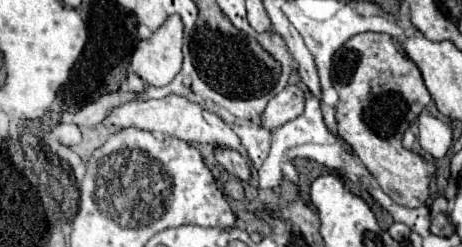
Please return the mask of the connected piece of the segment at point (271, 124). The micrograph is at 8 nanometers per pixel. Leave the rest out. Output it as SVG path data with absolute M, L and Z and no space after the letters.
M291 84L285 90L281 90L275 98L271 98L271 102L263 112L263 126L275 130L285 122L301 116L303 108L305 108L305 90L299 84Z

